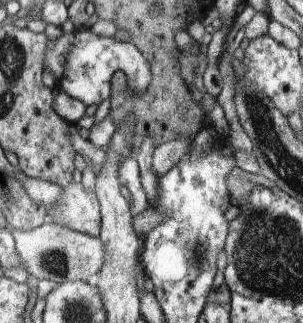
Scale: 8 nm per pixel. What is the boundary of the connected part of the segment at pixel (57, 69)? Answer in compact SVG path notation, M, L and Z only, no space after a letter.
M74 29L71 33L64 33L60 39L48 42L48 53L46 53L46 69L50 70L55 76L57 89L66 91L70 97L83 101L86 105L99 105L105 99L111 99L113 92L113 77L117 72L124 72L128 77L128 83L132 91L136 92L136 97L146 93L153 80L153 70L149 59L130 41L118 41L111 37L98 37L90 29Z

